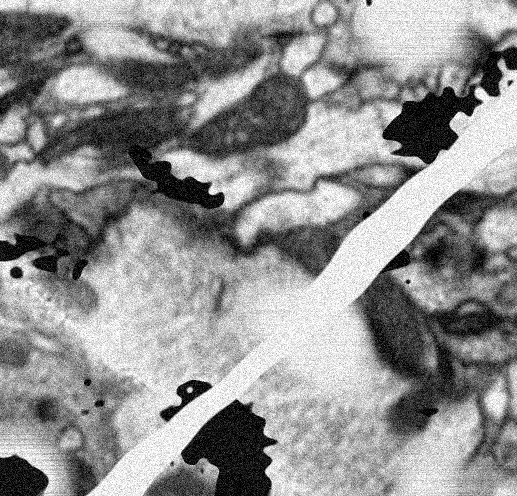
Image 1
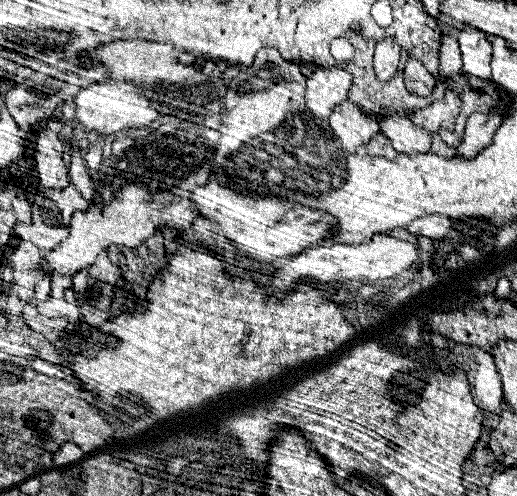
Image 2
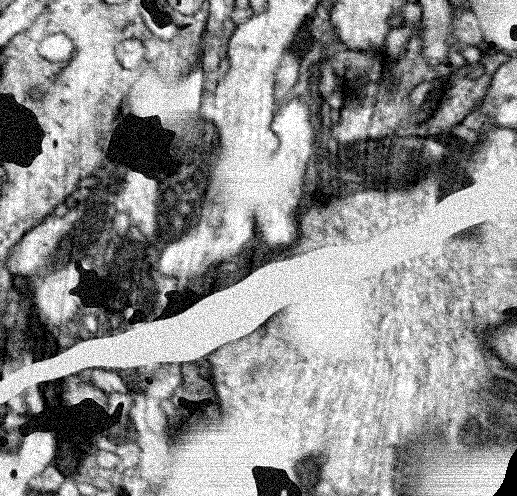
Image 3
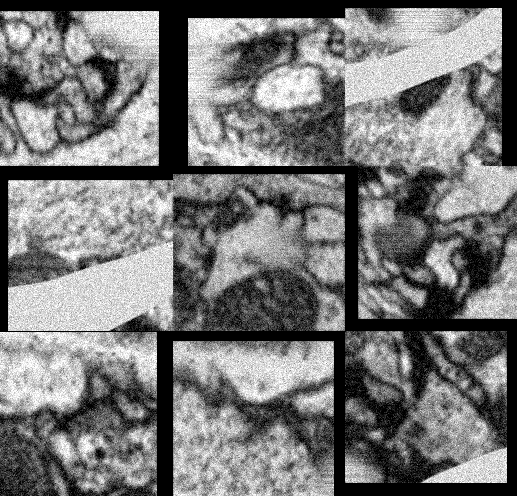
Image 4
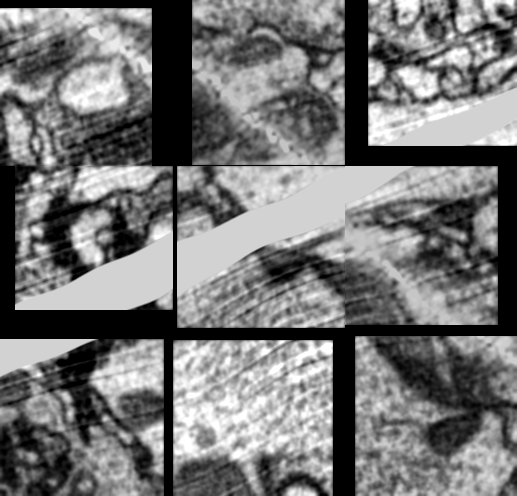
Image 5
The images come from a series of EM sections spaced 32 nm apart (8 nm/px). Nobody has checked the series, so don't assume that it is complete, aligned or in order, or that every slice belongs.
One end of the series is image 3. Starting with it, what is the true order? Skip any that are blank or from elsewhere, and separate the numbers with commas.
3, 1, 2, 5, 4

